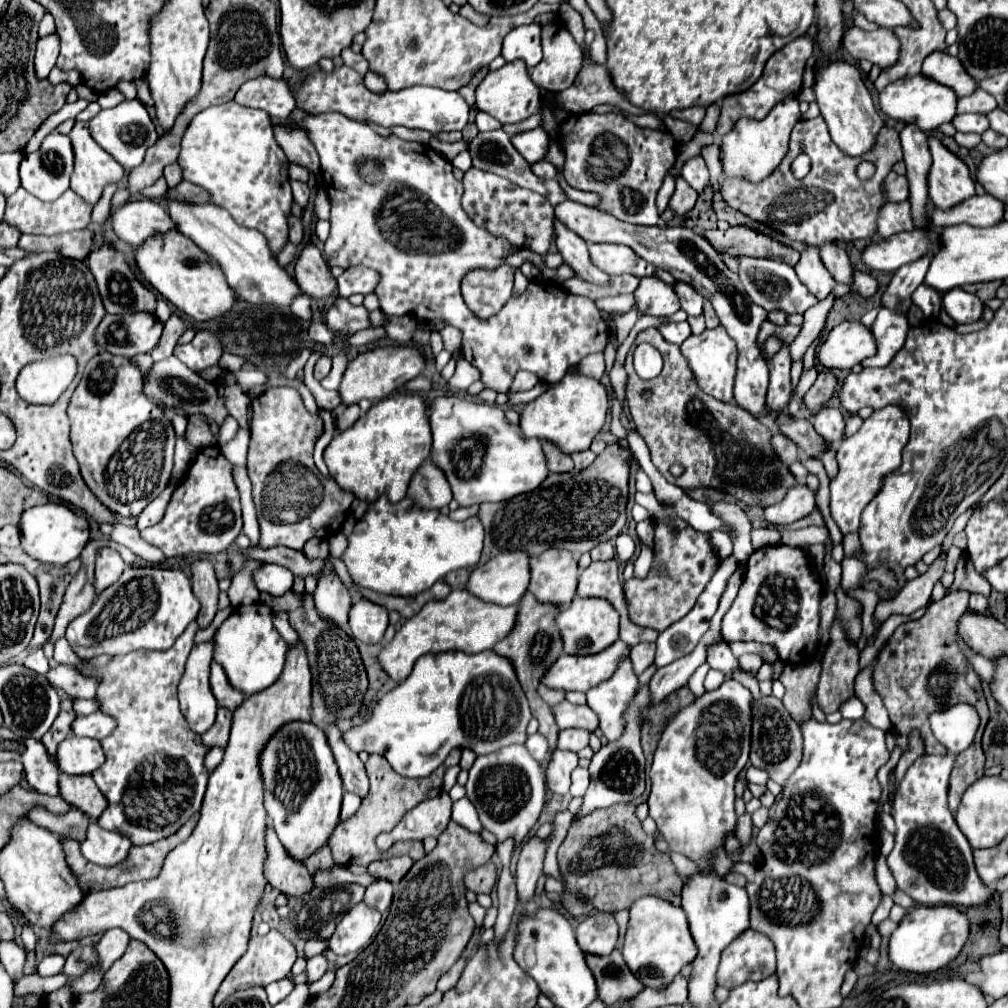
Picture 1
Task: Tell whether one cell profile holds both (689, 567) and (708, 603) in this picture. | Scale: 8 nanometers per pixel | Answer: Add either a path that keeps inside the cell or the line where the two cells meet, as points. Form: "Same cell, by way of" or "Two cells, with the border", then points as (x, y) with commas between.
Two cells, with the border (659, 632), (668, 629), (670, 625), (683, 619), (692, 610), (702, 591), (707, 587), (708, 581), (716, 572), (721, 558)

